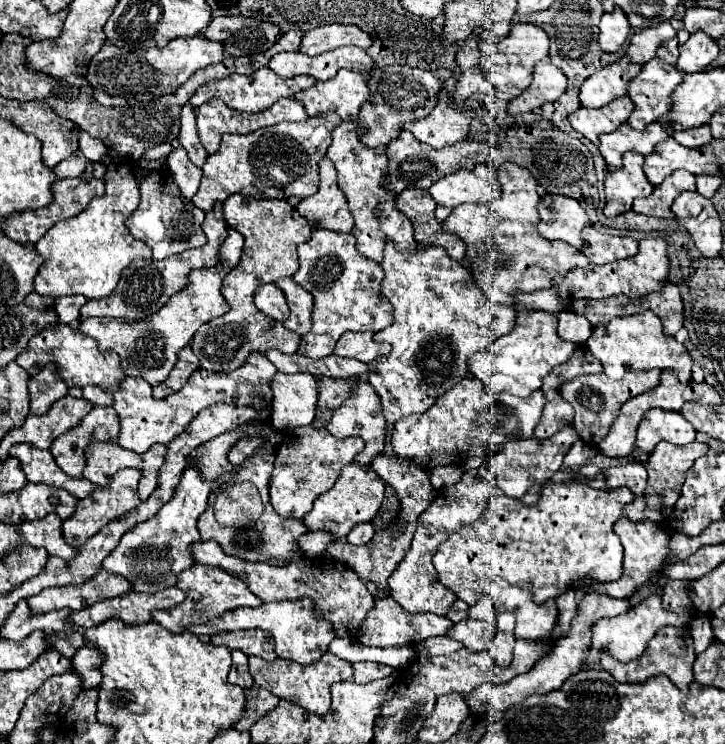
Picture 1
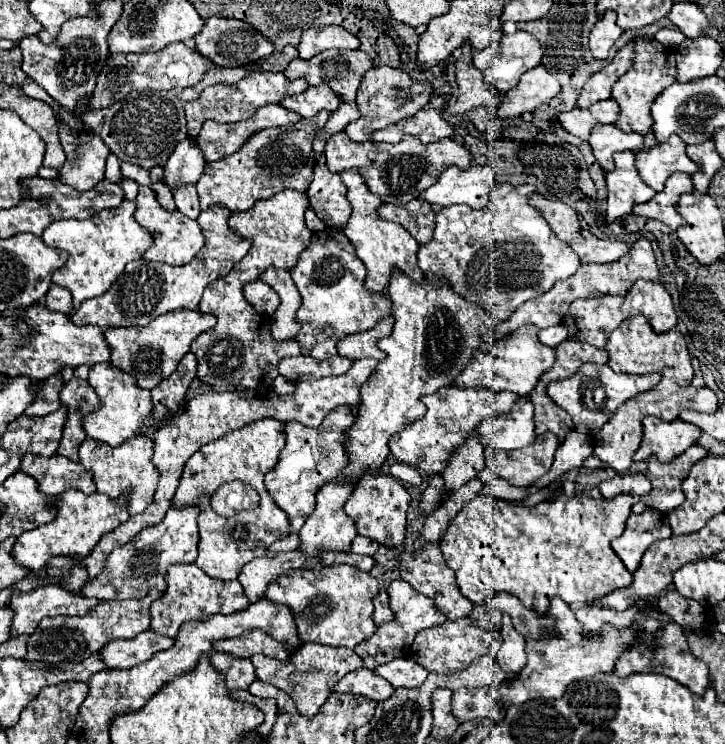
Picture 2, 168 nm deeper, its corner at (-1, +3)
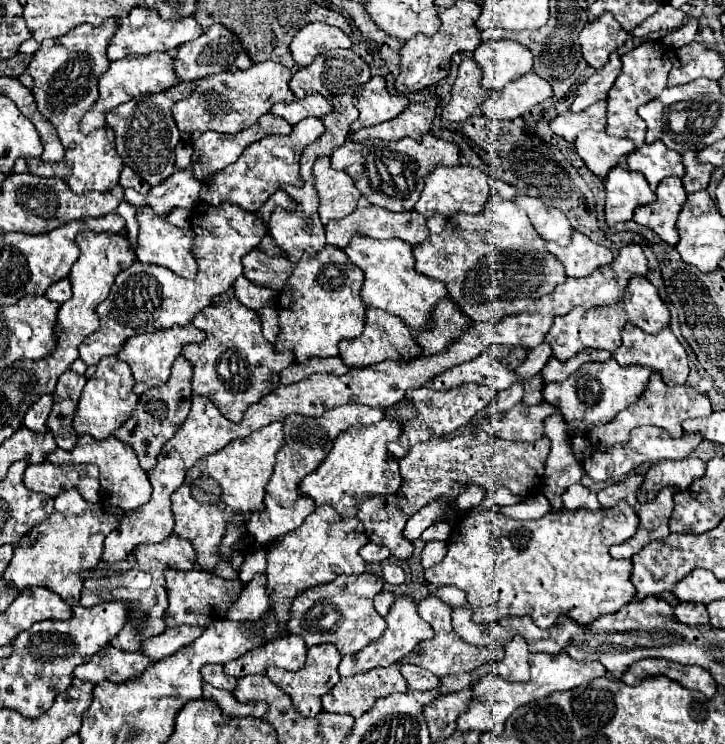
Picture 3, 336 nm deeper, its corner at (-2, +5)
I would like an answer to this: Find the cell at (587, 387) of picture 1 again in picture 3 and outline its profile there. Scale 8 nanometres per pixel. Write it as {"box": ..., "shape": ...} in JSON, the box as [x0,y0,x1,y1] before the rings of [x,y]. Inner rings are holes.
{"box":[543,358,649,434],"shape":[[[613,358],[607,362],[587,362],[583,364],[577,372],[573,372],[573,376],[569,376],[563,382],[553,382],[553,384],[545,384],[543,390],[543,398],[545,402],[557,406],[565,418],[565,422],[577,430],[579,434],[589,434],[595,426],[603,426],[605,422],[613,420],[613,416],[621,410],[627,408],[631,404],[635,404],[647,384],[649,384],[649,368],[641,368],[641,366],[619,366]]]}

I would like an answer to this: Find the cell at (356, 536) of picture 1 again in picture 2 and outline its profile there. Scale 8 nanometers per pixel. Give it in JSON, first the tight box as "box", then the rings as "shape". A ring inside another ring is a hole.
{"box":[352,536,378,556],"shape":[[[358,536],[354,542],[352,542],[352,552],[356,554],[368,554],[368,556],[374,556],[378,550],[378,544],[370,538],[364,538],[364,536]]]}

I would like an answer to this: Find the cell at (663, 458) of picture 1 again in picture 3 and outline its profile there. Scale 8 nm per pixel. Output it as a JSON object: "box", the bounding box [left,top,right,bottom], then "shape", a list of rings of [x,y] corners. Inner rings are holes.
{"box":[637,458,705,504],"shape":[[[699,458],[661,460],[647,470],[637,500],[641,504],[651,502],[661,488],[669,488],[671,492],[683,492],[701,474],[705,474],[705,462]]]}

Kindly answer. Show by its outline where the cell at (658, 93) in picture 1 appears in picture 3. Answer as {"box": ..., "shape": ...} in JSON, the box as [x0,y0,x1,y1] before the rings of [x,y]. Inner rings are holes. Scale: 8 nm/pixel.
{"box":[605,40,673,148],"shape":[[[645,40],[637,48],[625,52],[621,56],[621,62],[623,62],[623,70],[621,70],[619,78],[615,80],[613,88],[609,90],[609,98],[607,98],[609,106],[607,106],[607,128],[605,128],[605,132],[613,134],[613,136],[629,138],[629,140],[633,140],[635,148],[641,148],[645,144],[647,124],[637,114],[637,108],[661,94],[661,90],[667,86],[667,76],[669,76],[673,66],[671,66],[671,60],[667,56],[667,48],[657,40]]]}

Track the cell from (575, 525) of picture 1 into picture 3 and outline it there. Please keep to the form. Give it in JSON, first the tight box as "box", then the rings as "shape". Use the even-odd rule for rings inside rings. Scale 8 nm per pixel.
{"box":[425,500,639,628],"shape":[[[619,500],[617,506],[613,508],[599,508],[599,510],[551,510],[549,514],[545,514],[543,518],[539,520],[515,520],[515,518],[509,518],[501,512],[493,512],[493,510],[467,510],[463,514],[463,520],[459,524],[459,514],[457,514],[457,520],[453,520],[451,524],[451,536],[447,540],[447,556],[443,558],[441,564],[425,570],[425,578],[431,582],[431,584],[453,584],[457,588],[461,588],[465,594],[467,594],[467,602],[473,606],[473,620],[475,622],[481,622],[481,624],[495,624],[499,622],[501,618],[509,616],[509,614],[515,614],[515,616],[531,616],[535,620],[535,624],[539,624],[541,628],[551,628],[555,624],[555,620],[561,616],[561,614],[569,614],[573,620],[577,622],[591,622],[603,614],[609,614],[609,612],[617,612],[623,604],[627,604],[629,600],[633,600],[635,596],[635,588],[629,580],[629,570],[631,570],[631,562],[629,560],[615,560],[611,554],[609,554],[609,546],[611,544],[619,544],[619,542],[625,542],[629,540],[635,530],[637,530],[637,524],[639,524],[639,518],[637,514],[631,510],[631,506],[627,504],[627,500]]]}

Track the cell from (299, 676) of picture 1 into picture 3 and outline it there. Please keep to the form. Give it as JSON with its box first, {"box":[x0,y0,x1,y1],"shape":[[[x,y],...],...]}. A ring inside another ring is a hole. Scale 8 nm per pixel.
{"box":[267,644,343,716],"shape":[[[317,644],[317,646],[311,646],[307,650],[307,662],[301,670],[289,672],[289,670],[283,670],[283,668],[267,668],[267,676],[271,678],[271,682],[275,686],[279,686],[283,692],[287,692],[291,696],[299,714],[317,716],[323,710],[321,696],[327,694],[339,682],[337,666],[339,666],[341,658],[343,656],[337,652],[337,648],[333,648],[333,644]]]}

